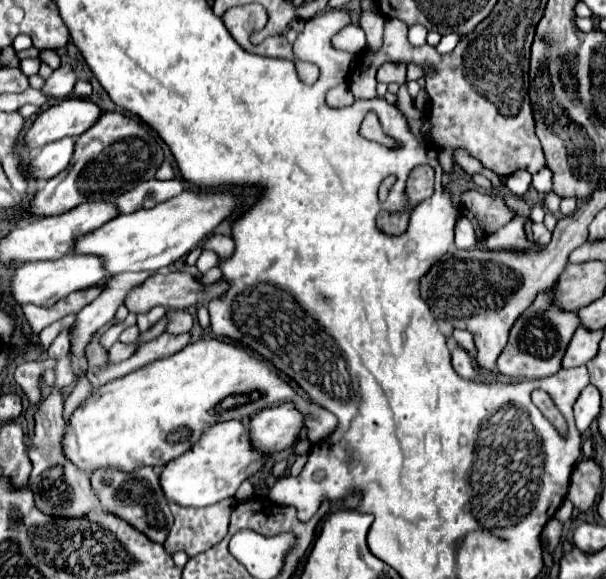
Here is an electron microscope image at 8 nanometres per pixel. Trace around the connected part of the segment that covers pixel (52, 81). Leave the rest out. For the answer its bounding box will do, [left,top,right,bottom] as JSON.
[43,64,77,98]

